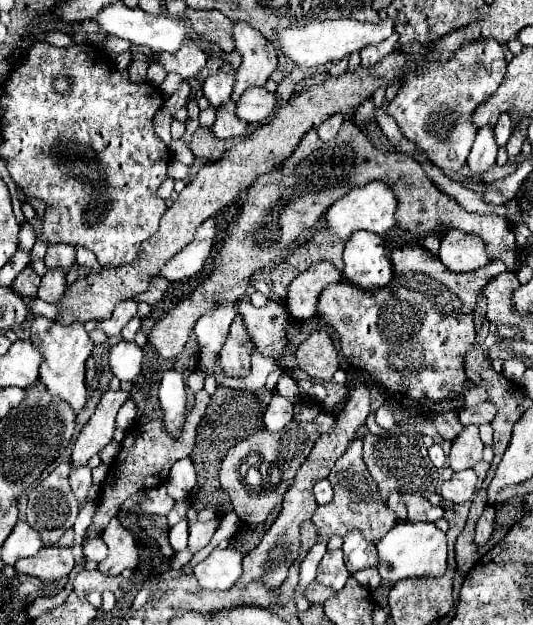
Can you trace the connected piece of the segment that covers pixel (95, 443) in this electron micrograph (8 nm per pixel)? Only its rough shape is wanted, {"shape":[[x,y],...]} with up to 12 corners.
{"shape":[[105,391],[71,453],[87,465],[111,443],[117,411],[129,395]]}

